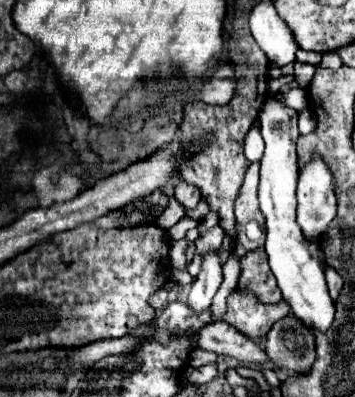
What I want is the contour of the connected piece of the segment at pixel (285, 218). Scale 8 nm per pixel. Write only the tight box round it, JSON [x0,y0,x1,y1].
[258,98,334,330]

